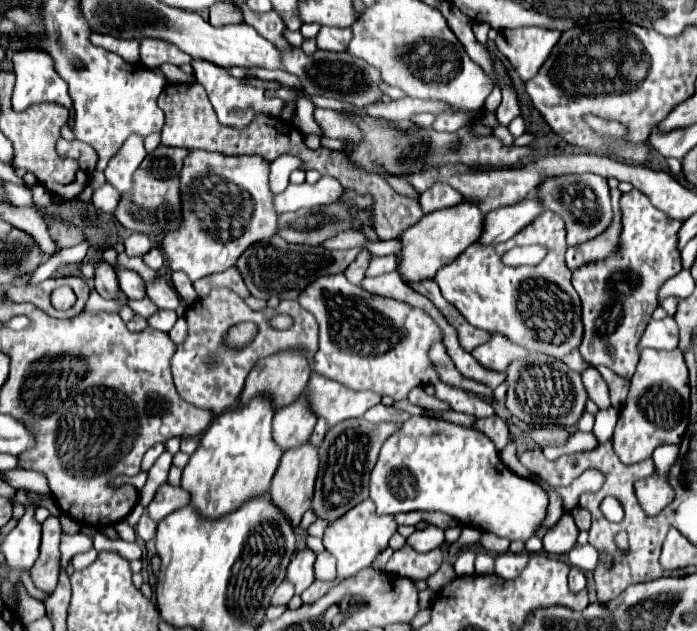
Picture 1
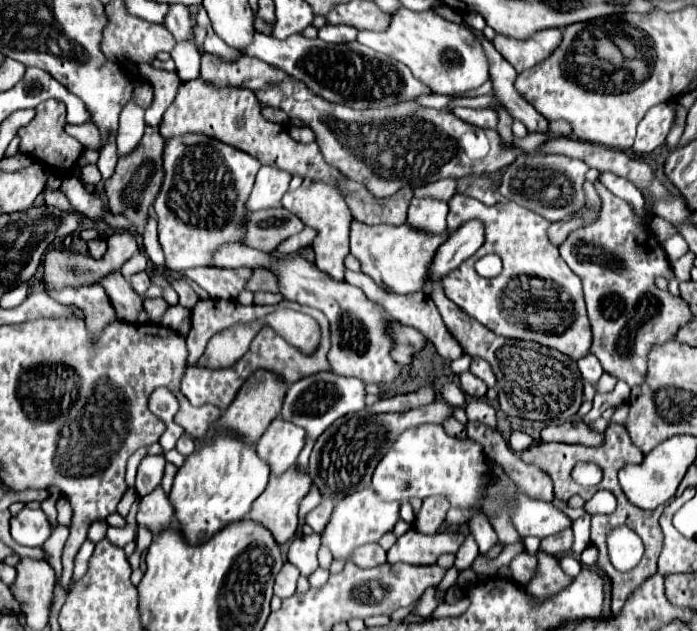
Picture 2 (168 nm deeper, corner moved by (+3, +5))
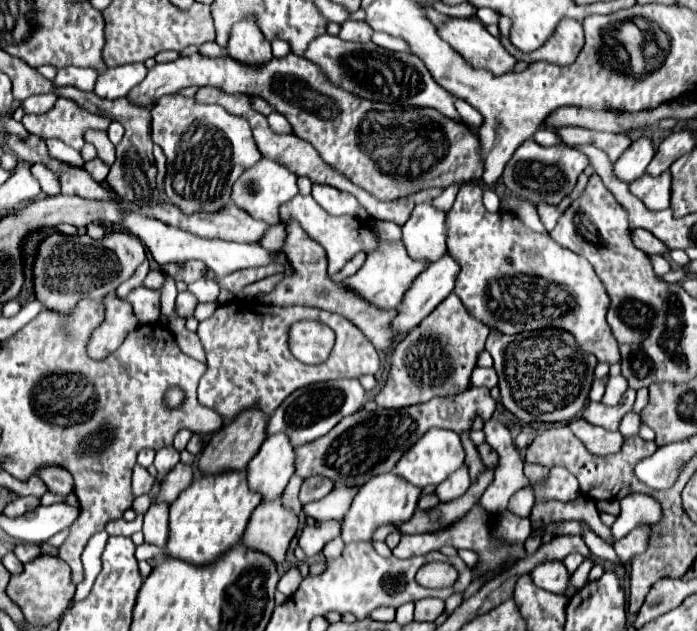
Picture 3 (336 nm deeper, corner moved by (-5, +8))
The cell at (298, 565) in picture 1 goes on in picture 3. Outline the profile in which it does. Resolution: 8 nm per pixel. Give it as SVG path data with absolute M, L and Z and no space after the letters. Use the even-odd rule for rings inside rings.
M316 520L312 526L304 526L298 540L300 548L308 552L308 556L322 552L326 542L340 536L340 524L340 520Z

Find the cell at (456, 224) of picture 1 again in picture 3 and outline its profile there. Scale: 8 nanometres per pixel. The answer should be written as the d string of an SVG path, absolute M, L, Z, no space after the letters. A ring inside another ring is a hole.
M378 238L378 250L370 252L364 266L354 274L348 276L342 286L344 288L352 288L352 292L356 292L360 298L364 298L368 304L382 308L382 310L390 310L390 308L398 308L400 300L404 296L404 292L408 290L408 286L412 286L414 278L426 268L424 260L412 260L406 254L404 244L382 244L382 240Z

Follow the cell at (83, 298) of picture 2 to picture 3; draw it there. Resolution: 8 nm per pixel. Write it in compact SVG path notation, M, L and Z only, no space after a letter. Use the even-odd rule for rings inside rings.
M108 294L102 302L106 306L106 318L102 326L94 330L88 344L88 354L94 360L102 360L112 354L124 342L124 338L140 326L132 306L126 300L120 300L116 294Z

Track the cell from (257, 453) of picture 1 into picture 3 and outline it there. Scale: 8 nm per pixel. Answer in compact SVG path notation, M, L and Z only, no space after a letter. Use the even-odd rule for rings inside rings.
M224 472L218 476L200 476L176 502L170 504L168 542L164 556L186 560L194 566L208 566L224 552L240 544L248 518L260 504L260 496L248 488L246 472Z

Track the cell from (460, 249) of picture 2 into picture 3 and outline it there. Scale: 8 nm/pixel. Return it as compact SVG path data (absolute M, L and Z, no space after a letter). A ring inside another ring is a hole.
M444 254L444 258L440 258L436 264L428 264L428 268L404 294L398 314L392 320L392 330L396 336L410 332L452 292L456 272L458 264L448 254Z

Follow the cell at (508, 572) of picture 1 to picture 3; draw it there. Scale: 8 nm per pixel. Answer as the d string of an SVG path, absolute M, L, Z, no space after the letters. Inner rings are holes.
M542 562L530 572L530 576L538 588L554 592L554 594L564 594L568 588L568 578L570 578L562 562Z

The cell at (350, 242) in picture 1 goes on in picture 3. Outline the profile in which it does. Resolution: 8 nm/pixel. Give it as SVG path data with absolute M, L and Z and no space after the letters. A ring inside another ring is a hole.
M280 224L280 226L270 226L266 232L268 232L268 234L264 234L258 244L260 244L262 248L280 252L280 248L282 248L282 244L284 244L284 236L286 236L284 224Z

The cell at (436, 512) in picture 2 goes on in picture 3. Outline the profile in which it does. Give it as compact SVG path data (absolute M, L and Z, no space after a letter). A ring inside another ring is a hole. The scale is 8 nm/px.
M462 464L456 472L452 472L452 476L448 476L444 482L438 484L436 494L440 498L440 502L450 502L458 496L462 496L470 486L470 474L468 474L468 466Z

